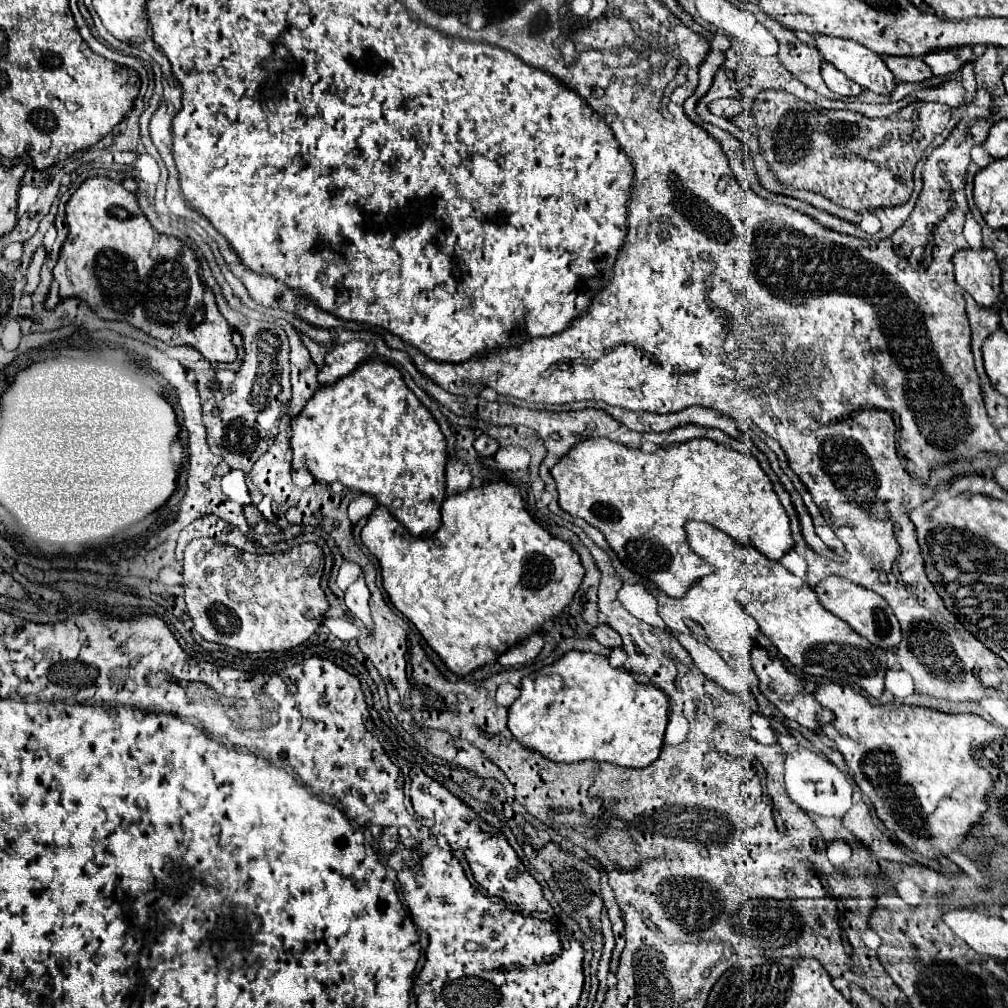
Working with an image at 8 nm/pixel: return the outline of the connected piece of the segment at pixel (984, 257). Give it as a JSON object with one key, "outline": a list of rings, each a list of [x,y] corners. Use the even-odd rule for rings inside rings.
{"outline":[[[961,249],[953,257],[955,281],[983,307],[1001,299],[1001,271],[995,255],[987,249]]]}

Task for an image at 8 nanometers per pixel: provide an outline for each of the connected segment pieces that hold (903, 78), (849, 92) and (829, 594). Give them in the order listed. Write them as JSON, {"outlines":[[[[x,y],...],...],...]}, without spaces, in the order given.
{"outlines":[[[[883,57],[883,59],[901,83],[923,83],[923,81],[933,77],[931,69],[921,59],[915,59],[915,57],[911,57],[911,59],[907,59],[907,57]]],[[[823,61],[823,65],[821,65],[821,75],[823,75],[827,87],[829,87],[833,93],[837,93],[837,95],[857,97],[857,95],[863,91],[857,83],[853,83],[851,79],[847,79],[839,69],[835,69],[835,67],[833,67],[831,63],[827,63],[827,61]]],[[[827,577],[821,583],[817,583],[815,593],[819,597],[819,603],[827,611],[837,615],[845,623],[849,623],[861,637],[869,639],[877,647],[891,649],[901,641],[899,621],[895,619],[895,615],[893,615],[891,607],[887,605],[887,601],[883,601],[883,597],[877,595],[875,591],[865,589],[865,587],[861,587],[861,585],[857,585],[857,583],[849,581],[849,579],[843,579],[843,577]]]]}

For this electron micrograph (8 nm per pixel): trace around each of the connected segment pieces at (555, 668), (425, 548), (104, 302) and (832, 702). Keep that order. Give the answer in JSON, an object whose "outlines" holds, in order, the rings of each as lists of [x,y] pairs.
{"outlines":[[[[577,649],[567,651],[555,663],[545,665],[539,671],[523,677],[519,691],[519,699],[509,707],[507,727],[521,745],[539,751],[547,759],[563,763],[595,759],[609,761],[621,767],[641,769],[651,765],[659,755],[667,727],[667,695],[655,685],[637,683],[633,673],[611,667],[609,657],[605,655]]],[[[491,481],[491,483],[485,483],[481,485],[479,489],[475,487],[467,487],[465,491],[459,491],[459,493],[453,493],[453,495],[447,495],[447,499],[443,501],[443,523],[439,527],[439,531],[433,535],[433,537],[413,537],[389,511],[387,507],[379,505],[371,517],[367,519],[363,531],[361,531],[361,541],[363,545],[377,557],[379,565],[381,565],[381,575],[383,575],[383,587],[385,591],[389,593],[389,599],[393,601],[393,605],[419,629],[419,633],[423,635],[423,639],[427,641],[427,645],[443,659],[443,663],[455,673],[455,675],[469,675],[471,671],[487,665],[487,663],[493,663],[503,651],[507,651],[511,645],[519,643],[521,639],[529,637],[533,631],[539,631],[543,629],[545,621],[547,619],[555,619],[573,599],[575,591],[579,589],[581,581],[583,581],[583,565],[579,561],[579,555],[573,551],[573,547],[565,541],[561,541],[559,537],[553,537],[551,533],[547,533],[543,527],[539,527],[531,515],[523,509],[523,499],[521,499],[521,493],[519,489],[513,485],[513,483],[507,483],[507,481]]],[[[91,177],[71,195],[67,207],[69,235],[61,247],[59,261],[53,269],[53,277],[59,283],[59,295],[81,297],[103,319],[119,319],[129,325],[161,339],[167,345],[189,345],[197,349],[211,363],[233,363],[237,349],[231,341],[231,327],[219,313],[213,291],[199,277],[197,255],[177,237],[155,231],[143,211],[137,197],[123,189],[119,181],[109,177]]],[[[837,683],[819,685],[815,697],[823,707],[835,713],[835,721],[823,727],[825,735],[835,741],[837,751],[845,757],[855,783],[869,797],[877,817],[897,837],[897,841],[905,843],[927,859],[947,857],[949,853],[957,851],[961,841],[971,835],[971,827],[981,823],[983,813],[989,809],[987,795],[993,789],[991,773],[977,765],[975,751],[991,743],[1003,743],[1007,739],[1005,731],[971,713],[947,715],[927,707],[871,705],[861,693]]]]}

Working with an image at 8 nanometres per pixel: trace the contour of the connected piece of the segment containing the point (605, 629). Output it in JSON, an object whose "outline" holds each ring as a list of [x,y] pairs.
{"outline":[[[601,623],[601,625],[597,625],[595,629],[593,629],[593,637],[601,643],[601,645],[607,645],[607,647],[617,647],[617,645],[621,645],[621,637],[619,637],[619,633],[615,633],[613,631],[613,627],[609,627],[609,625],[605,625],[605,623]]]}

